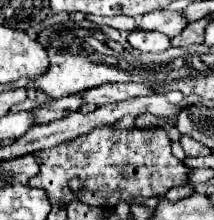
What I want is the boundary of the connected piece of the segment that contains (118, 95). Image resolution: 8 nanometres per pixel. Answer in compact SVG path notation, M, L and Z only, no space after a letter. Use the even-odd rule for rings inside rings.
M108 83L108 85L88 89L84 93L84 103L94 103L100 107L100 105L120 103L126 99L146 97L146 95L156 95L156 91L142 83Z

